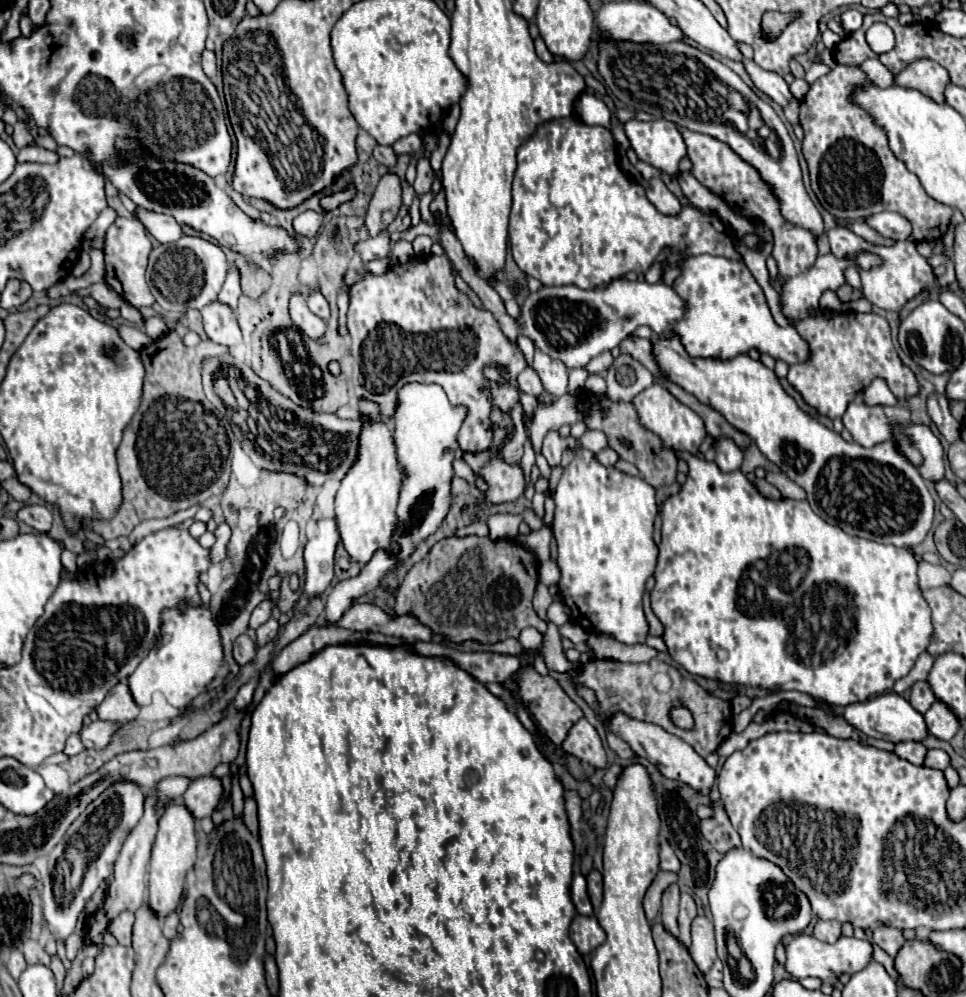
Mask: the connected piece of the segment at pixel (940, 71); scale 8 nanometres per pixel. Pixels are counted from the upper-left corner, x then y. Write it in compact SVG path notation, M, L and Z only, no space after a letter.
M914 60L894 76L894 82L904 88L916 88L924 96L944 102L944 88L950 82L948 72L934 60Z

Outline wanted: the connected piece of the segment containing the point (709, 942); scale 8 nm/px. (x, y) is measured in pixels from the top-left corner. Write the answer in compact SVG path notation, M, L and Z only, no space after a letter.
M696 916L692 922L692 946L688 948L692 960L696 962L696 966L706 974L716 956L716 940L714 940L714 928L712 922L704 916Z

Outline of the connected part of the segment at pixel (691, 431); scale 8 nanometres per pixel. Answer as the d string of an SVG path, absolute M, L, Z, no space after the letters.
M654 382L654 386L650 386L648 390L644 390L642 394L638 394L634 400L634 406L638 410L638 416L640 416L640 422L656 432L662 442L678 452L690 452L690 454L698 454L698 446L702 444L702 440L706 438L706 428L704 428L704 422L702 418L690 410L688 406L680 404L660 382Z

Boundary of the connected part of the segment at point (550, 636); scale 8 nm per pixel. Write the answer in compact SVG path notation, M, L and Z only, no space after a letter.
M548 622L548 630L544 634L544 644L542 644L542 656L546 658L546 666L550 670L558 670L558 672L570 672L572 676L576 674L576 666L570 664L562 652L562 642L560 642L560 634L558 634L558 626Z

